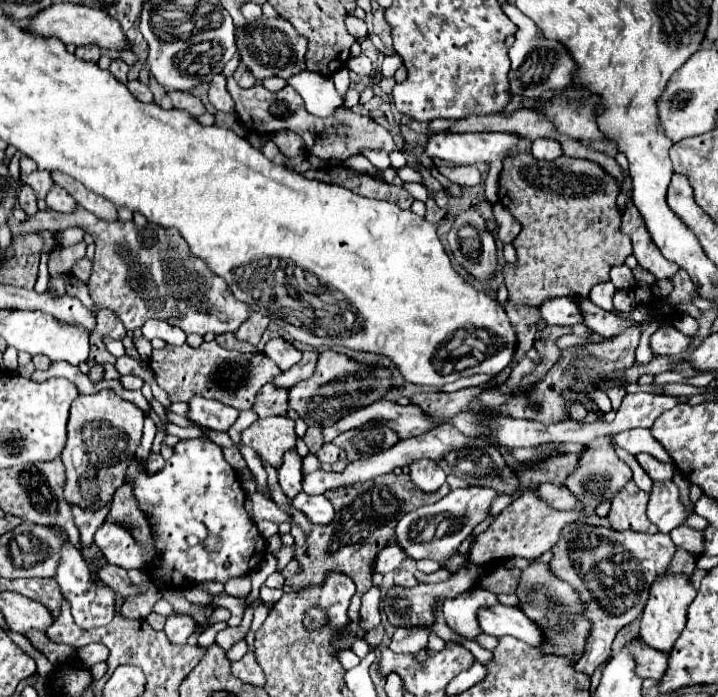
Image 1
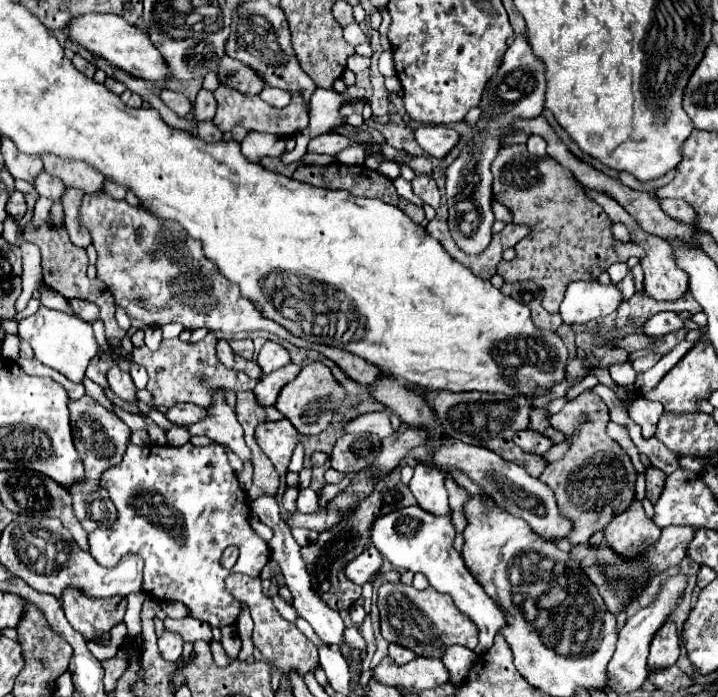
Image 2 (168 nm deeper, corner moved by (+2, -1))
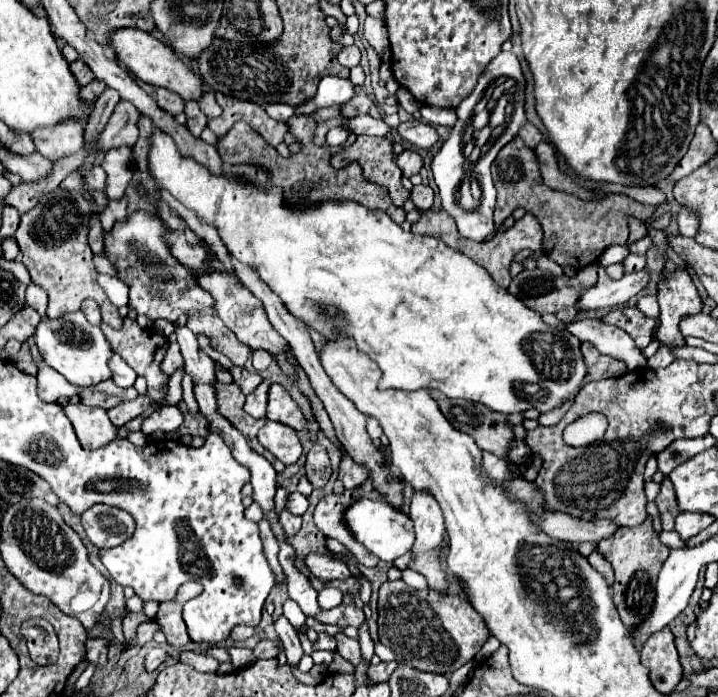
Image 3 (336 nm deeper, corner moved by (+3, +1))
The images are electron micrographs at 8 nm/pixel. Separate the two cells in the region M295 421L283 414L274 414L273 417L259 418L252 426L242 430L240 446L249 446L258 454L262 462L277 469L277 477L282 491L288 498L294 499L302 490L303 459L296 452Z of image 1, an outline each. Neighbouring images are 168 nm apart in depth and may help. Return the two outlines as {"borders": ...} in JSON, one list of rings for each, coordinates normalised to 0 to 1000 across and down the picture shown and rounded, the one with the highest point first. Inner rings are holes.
{"borders":[[[[382,594],[380,598],[361,600],[351,611],[337,617],[334,640],[347,640],[359,651],[365,663],[382,669],[393,667],[397,648],[411,644],[412,638],[411,604],[394,594]]],[[[411,644],[397,648],[393,667],[386,671],[386,684],[393,704],[409,716],[421,703],[422,659]]]]}

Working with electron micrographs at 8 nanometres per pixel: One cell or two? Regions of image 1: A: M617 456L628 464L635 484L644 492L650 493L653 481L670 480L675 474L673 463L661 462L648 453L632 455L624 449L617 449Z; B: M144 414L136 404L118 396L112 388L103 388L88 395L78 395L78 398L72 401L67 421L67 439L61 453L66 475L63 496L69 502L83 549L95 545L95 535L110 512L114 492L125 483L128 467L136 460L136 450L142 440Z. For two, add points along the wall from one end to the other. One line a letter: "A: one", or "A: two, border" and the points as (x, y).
A: two, border (635, 455), (635, 459), (652, 481)
B: two, border (110, 501), (96, 508), (83, 508), (73, 503), (69, 504)

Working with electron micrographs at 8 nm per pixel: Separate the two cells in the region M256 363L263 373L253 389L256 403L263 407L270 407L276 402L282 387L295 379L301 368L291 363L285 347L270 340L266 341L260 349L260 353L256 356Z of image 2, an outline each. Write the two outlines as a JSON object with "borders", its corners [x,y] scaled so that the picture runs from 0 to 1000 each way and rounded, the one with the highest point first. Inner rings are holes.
{"borders":[[[[376,488],[368,492],[362,506],[357,511],[357,521],[366,537],[373,537],[391,527],[398,527],[405,519],[404,509],[397,498]]],[[[404,519],[398,527],[391,527],[373,537],[365,537],[359,551],[352,558],[357,578],[366,584],[382,581],[393,555],[407,544],[411,544],[418,531],[418,527]]]]}

